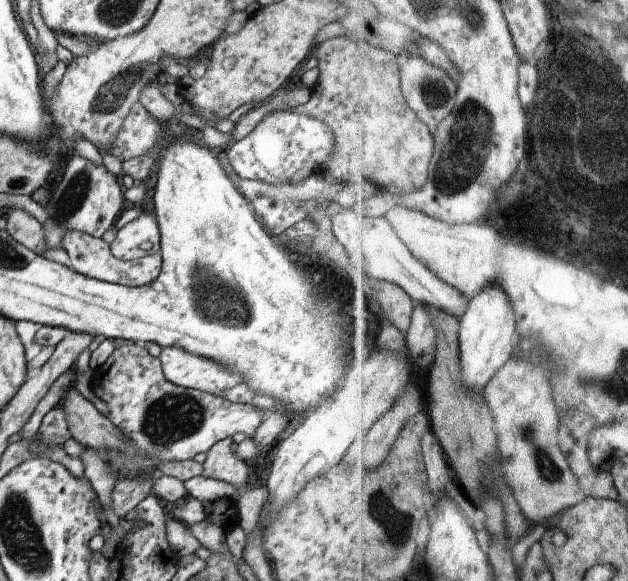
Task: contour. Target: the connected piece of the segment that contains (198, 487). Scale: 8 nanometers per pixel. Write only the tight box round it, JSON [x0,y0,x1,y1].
[183,476,241,503]

